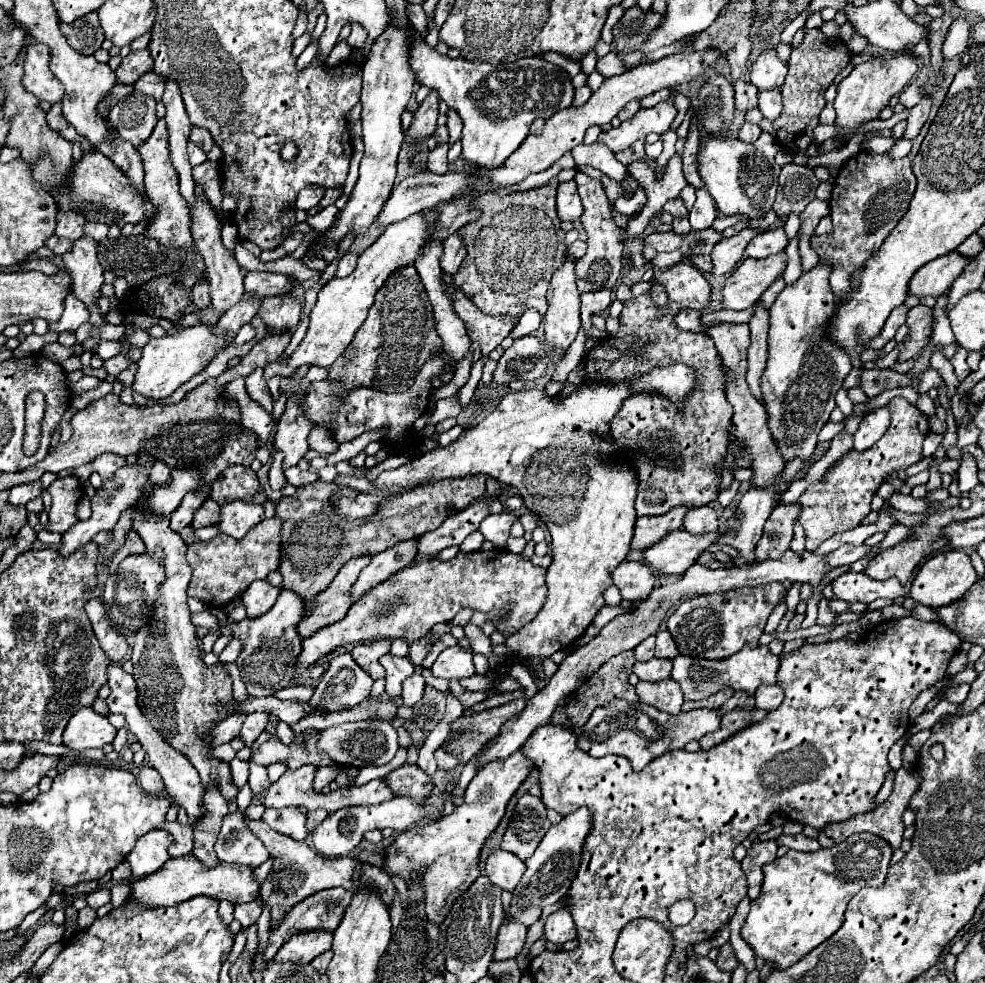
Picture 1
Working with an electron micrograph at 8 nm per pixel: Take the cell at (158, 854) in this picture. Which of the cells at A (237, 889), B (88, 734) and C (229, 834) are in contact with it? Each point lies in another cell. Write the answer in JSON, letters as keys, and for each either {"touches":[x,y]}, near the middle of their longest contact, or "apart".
{"A":{"touches":[152,873]},"B":"apart","C":"apart"}

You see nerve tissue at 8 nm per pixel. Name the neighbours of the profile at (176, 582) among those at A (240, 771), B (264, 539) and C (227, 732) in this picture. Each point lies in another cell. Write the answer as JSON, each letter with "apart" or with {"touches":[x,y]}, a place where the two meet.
{"A":{"touches":[232,777]},"B":{"touches":[190,568]},"C":{"touches":[215,727]}}

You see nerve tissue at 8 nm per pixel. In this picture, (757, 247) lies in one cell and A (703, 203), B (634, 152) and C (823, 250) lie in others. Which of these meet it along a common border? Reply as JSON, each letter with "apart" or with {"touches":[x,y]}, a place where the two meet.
{"A":"apart","B":"apart","C":"apart"}

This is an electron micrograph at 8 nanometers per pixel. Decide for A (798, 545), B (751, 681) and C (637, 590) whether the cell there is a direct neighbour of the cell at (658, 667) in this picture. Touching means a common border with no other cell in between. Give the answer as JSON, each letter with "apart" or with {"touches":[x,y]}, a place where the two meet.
{"A":"apart","B":{"touches":[671,668]},"C":"apart"}

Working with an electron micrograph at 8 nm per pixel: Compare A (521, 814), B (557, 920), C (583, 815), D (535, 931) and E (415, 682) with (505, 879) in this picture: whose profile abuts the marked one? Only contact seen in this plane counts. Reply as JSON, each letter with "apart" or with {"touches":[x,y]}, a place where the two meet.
{"A":{"touches":[512,854]},"B":"apart","C":{"touches":[522,876]},"D":"apart","E":"apart"}

